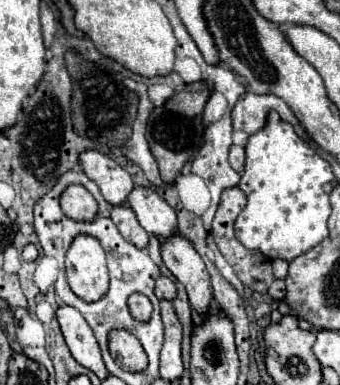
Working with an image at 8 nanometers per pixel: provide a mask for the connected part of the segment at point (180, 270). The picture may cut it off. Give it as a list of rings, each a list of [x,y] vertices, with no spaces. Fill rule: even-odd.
[[[181,234],[165,238],[165,242],[161,244],[161,256],[167,270],[185,286],[191,306],[199,314],[205,314],[213,298],[211,282],[205,262],[197,254],[191,240]]]

